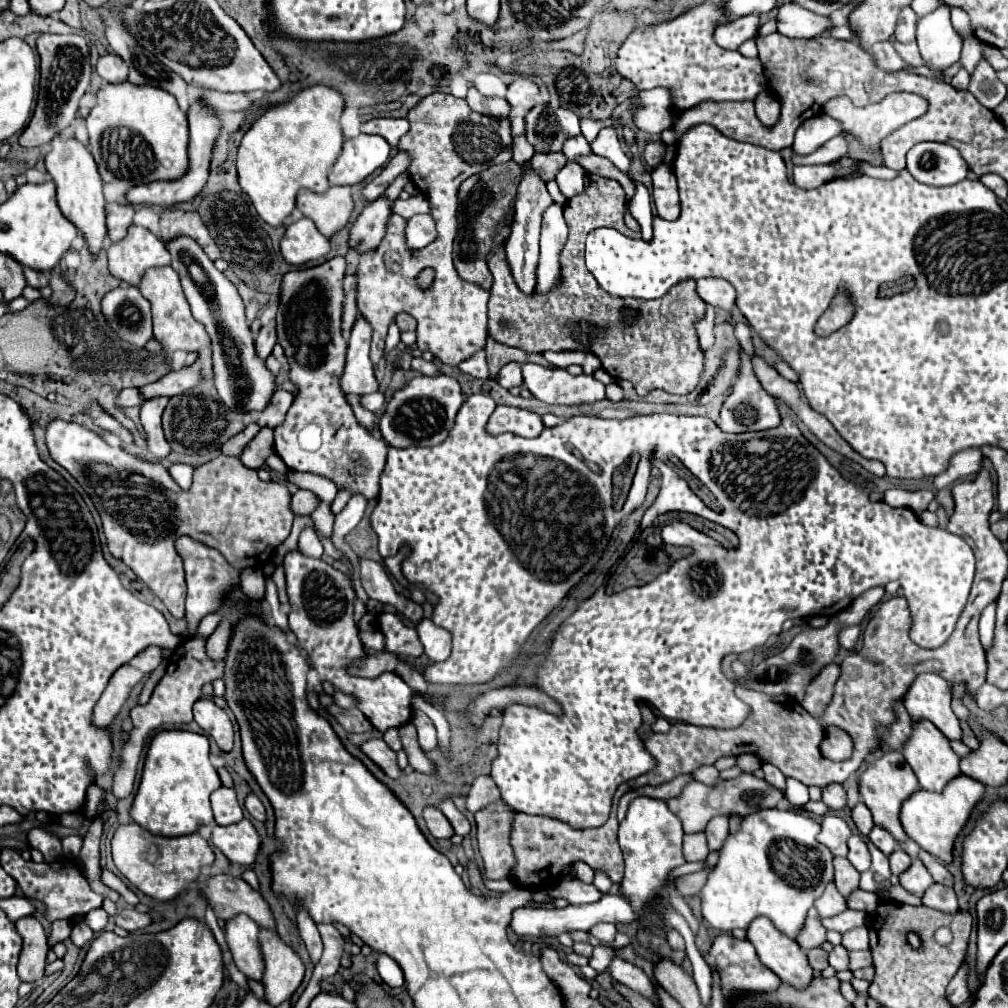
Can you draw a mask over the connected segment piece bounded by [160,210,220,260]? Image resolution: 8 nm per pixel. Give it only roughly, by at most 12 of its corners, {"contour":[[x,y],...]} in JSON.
{"contour":[[166,210],[160,236],[194,238],[210,260],[220,256],[198,212]]}

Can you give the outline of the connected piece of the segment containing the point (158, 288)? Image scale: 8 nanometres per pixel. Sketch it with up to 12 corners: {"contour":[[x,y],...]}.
{"contour":[[152,268],[140,292],[152,304],[154,338],[170,362],[176,350],[210,346],[178,274]]}

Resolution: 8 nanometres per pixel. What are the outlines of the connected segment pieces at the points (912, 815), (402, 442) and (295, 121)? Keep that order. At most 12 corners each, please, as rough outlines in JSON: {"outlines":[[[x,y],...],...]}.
{"outlines":[[[962,774],[942,792],[918,790],[900,822],[950,864],[954,842],[986,788]],[[416,376],[380,418],[390,446],[436,446],[464,402],[452,376]],[[312,86],[266,110],[238,184],[282,226],[298,190],[326,192],[344,100]]]}

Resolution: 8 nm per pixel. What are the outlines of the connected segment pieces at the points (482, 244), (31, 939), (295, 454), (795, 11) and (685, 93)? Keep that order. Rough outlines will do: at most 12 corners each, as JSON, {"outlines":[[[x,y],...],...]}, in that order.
{"outlines":[[[566,156],[490,166],[460,186],[454,266],[492,288],[486,256],[506,226],[523,171],[556,178]],[[32,916],[16,920],[22,936],[17,974],[22,982],[45,975],[46,932]],[[346,260],[282,278],[278,344],[298,392],[274,448],[374,498],[386,442],[340,388]],[[794,2],[778,8],[776,26],[790,38],[822,36],[832,22]],[[702,4],[638,28],[616,70],[670,88],[676,112],[754,100],[762,62],[724,50],[730,20]]]}

